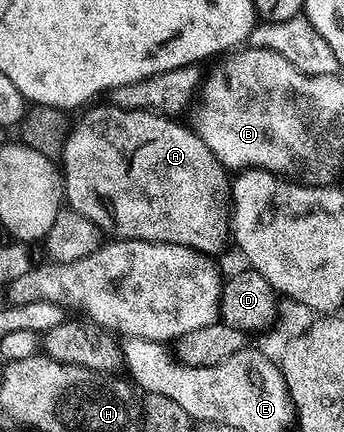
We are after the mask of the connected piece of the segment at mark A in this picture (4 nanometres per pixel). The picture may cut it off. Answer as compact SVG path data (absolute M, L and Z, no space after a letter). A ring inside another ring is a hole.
M111 102L106 104L104 108L87 110L92 112L84 111L79 125L66 133L62 171L72 172L93 195L100 196L107 203L111 220L115 223L116 237L176 244L204 254L221 251L223 243L229 240L231 185L228 169L223 167L194 127L186 128L178 124L178 119L161 111L123 109Z

